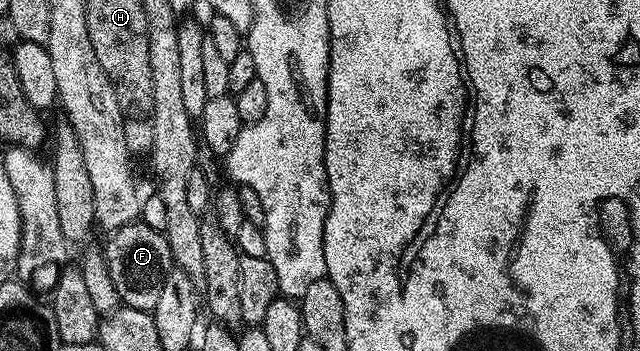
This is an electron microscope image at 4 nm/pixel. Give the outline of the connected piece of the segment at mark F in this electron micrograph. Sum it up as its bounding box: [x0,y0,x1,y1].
[103,222,174,312]

